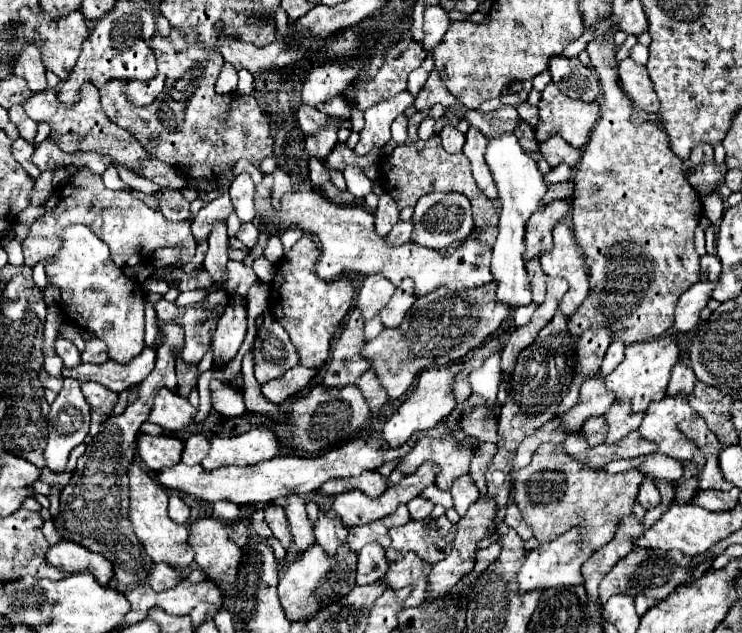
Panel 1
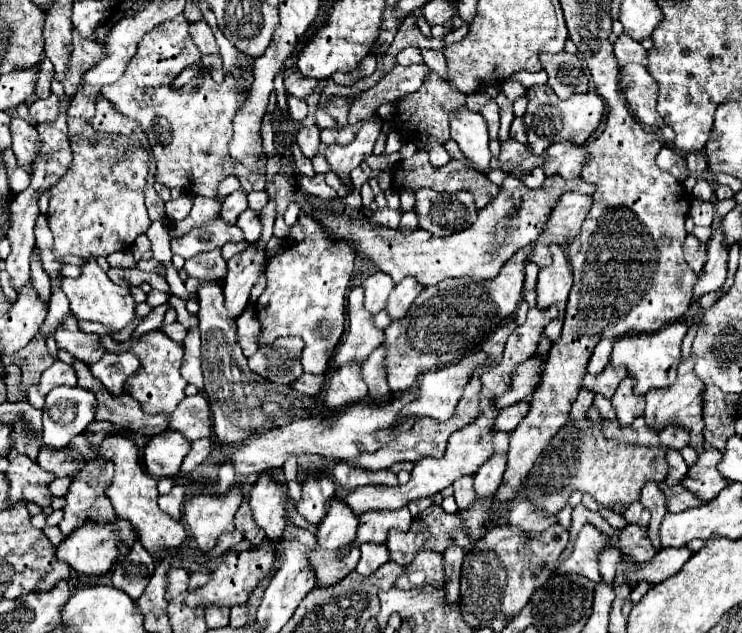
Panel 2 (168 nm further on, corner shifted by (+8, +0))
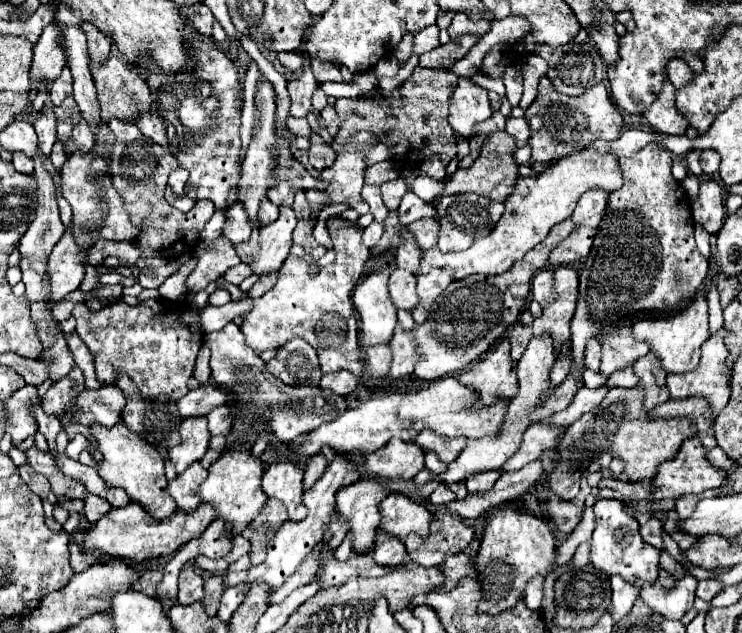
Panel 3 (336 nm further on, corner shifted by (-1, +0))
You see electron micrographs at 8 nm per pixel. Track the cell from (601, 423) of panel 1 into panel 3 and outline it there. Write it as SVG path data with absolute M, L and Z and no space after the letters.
M626 367L626 369L620 369L620 371L614 371L610 377L608 377L608 385L610 387L634 387L636 385L636 373L632 367Z

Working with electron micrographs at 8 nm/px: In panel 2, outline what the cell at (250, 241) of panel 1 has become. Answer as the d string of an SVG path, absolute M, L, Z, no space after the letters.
M247 209L239 219L237 219L237 227L245 233L245 241L247 243L255 243L261 235L261 223L259 217L255 215L255 211Z

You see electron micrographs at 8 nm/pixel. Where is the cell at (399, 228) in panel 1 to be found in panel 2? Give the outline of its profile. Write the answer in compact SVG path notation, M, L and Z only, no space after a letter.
M409 211L409 213L403 213L403 217L401 217L401 223L399 223L399 231L401 231L401 233L411 233L411 231L415 231L417 227L419 227L417 215L415 215L413 211Z

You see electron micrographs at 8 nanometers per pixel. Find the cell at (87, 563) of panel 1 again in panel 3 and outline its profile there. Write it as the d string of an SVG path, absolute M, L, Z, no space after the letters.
M128 503L126 507L112 509L98 523L90 525L90 529L86 531L84 547L100 549L110 557L140 563L146 559L174 553L180 545L200 537L214 519L216 519L216 509L212 509L212 505L204 505L204 503L198 505L192 513L180 513L180 509L176 509L176 513L172 513L172 517L166 517L164 521L154 521L152 517L148 517L148 513L144 513L144 509L140 509L140 505Z

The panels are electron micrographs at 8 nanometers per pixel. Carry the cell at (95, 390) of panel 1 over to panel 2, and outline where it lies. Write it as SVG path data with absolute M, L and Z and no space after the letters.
M87 365L77 367L77 377L77 385L97 397L97 421L111 421L123 425L127 431L143 435L157 435L167 431L167 415L143 413L141 405L129 393L111 395L111 391L103 389L103 383L91 375Z

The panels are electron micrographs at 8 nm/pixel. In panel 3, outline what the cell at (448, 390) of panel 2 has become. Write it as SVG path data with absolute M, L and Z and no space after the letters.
M500 341L478 359L472 369L460 371L454 377L464 385L472 385L480 393L474 409L494 403L496 395L512 399L516 395L516 361L510 357L510 341Z

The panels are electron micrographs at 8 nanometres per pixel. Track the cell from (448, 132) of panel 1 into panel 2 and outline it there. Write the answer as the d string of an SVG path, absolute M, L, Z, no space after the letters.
M429 137L429 155L431 155L431 163L437 167L445 165L451 159L445 145L439 145L439 141L435 141L435 137Z

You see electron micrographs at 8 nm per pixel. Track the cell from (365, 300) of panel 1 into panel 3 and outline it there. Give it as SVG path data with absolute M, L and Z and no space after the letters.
M394 269L390 275L390 295L396 307L412 311L418 305L418 295L416 295L416 275L404 271L404 269Z

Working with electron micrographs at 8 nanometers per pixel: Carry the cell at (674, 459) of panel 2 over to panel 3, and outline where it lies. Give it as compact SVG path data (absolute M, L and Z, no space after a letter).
M698 435L684 441L684 445L680 447L680 453L676 453L676 457L672 461L660 465L660 473L656 473L656 477L652 477L652 493L650 493L648 501L678 499L678 497L688 495L688 493L702 493L706 489L716 489L716 487L724 485L726 471L714 467L706 459L706 455L708 455L708 449L704 449Z

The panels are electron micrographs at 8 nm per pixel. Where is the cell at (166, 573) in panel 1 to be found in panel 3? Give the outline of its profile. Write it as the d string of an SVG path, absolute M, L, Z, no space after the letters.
M184 569L178 581L178 603L190 605L204 599L204 579L194 569Z

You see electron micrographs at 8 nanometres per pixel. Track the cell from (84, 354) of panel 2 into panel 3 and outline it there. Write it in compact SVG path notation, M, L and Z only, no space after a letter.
M146 299L134 307L116 301L116 305L106 305L104 309L100 309L100 313L92 313L92 309L88 309L84 303L78 303L72 315L76 317L76 333L94 355L96 377L104 377L104 383L114 383L114 377L120 377L120 373L124 373L138 385L142 397L168 395L176 401L188 393L186 381L192 377L198 349L204 343L204 335L200 329L200 309L196 309L188 301L174 303L168 299Z

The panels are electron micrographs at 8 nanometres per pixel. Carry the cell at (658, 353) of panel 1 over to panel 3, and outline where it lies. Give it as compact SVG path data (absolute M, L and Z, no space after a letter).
M696 295L692 303L676 315L666 317L644 317L634 323L634 337L638 341L648 341L650 349L660 357L662 369L666 373L686 373L692 371L700 359L700 347L710 337L708 331L708 303L704 295Z

